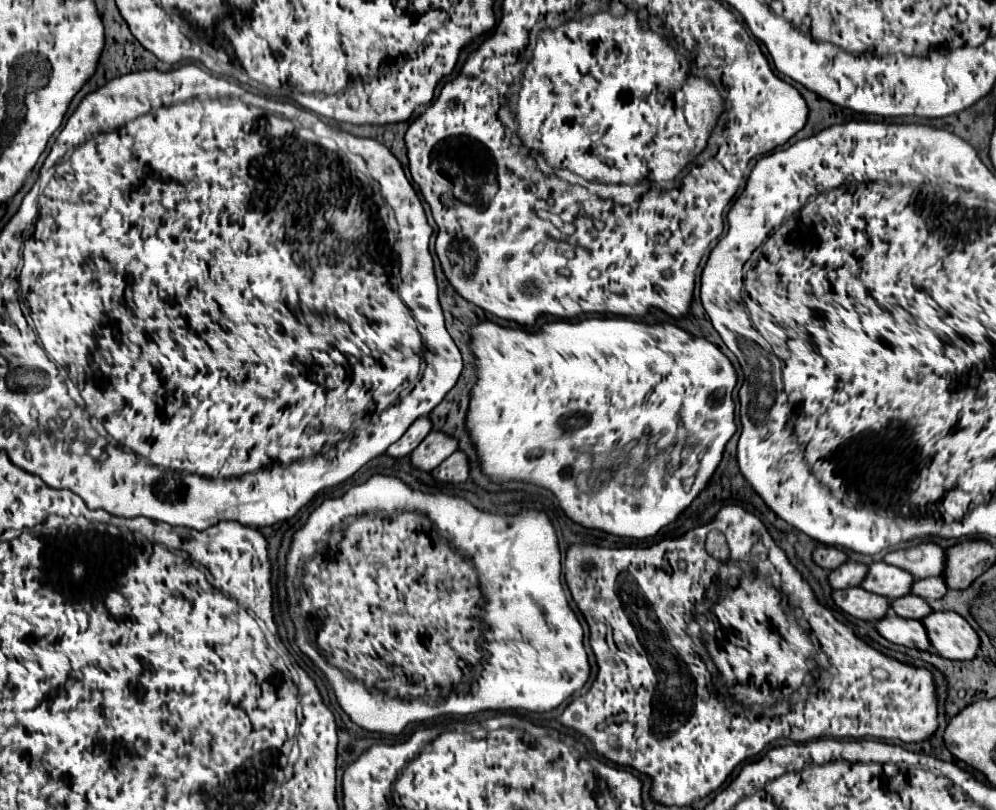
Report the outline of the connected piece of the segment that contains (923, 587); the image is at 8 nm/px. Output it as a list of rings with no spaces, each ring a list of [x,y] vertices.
[[[932,576],[932,578],[926,578],[926,580],[916,580],[914,588],[912,588],[912,594],[922,596],[926,600],[938,600],[946,592],[948,592],[948,586],[946,586],[946,580],[942,576]]]

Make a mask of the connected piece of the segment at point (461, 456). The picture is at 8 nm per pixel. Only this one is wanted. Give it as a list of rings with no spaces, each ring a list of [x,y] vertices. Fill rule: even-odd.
[[[456,450],[432,474],[440,482],[454,482],[454,484],[466,482],[470,476],[470,460],[462,450]]]

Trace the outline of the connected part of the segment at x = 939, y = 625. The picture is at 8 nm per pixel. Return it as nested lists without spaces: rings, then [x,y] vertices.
[[[932,612],[922,624],[940,656],[950,660],[972,660],[976,656],[980,638],[958,612]]]

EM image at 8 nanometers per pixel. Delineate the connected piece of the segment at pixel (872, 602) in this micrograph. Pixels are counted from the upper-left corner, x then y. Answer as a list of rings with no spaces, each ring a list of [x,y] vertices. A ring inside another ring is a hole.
[[[862,586],[834,590],[832,598],[838,608],[842,608],[844,612],[848,612],[860,620],[868,620],[868,622],[884,618],[890,610],[890,600],[886,596],[868,592]]]

